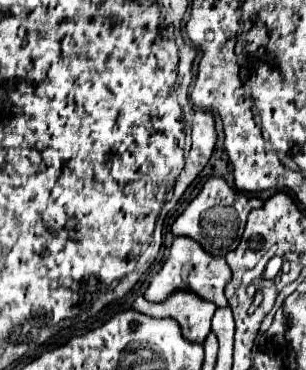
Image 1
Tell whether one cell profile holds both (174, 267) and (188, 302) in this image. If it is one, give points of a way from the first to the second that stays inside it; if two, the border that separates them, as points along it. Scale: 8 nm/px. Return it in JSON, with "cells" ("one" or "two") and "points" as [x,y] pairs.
{"cells":"two","points":[[144,294],[150,301],[160,302],[164,301],[170,293],[178,289],[187,289],[203,297],[205,300],[213,301],[217,308]]}

